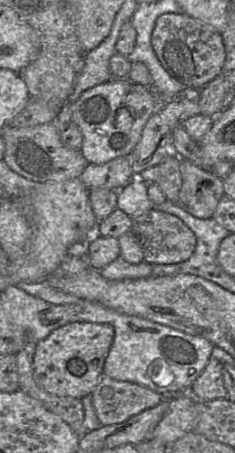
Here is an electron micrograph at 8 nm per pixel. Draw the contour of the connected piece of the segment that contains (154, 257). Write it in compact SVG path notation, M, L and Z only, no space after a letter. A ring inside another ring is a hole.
M148 210L131 218L131 232L136 236L149 264L175 264L187 260L196 247L196 236L193 231L176 216L158 210Z

